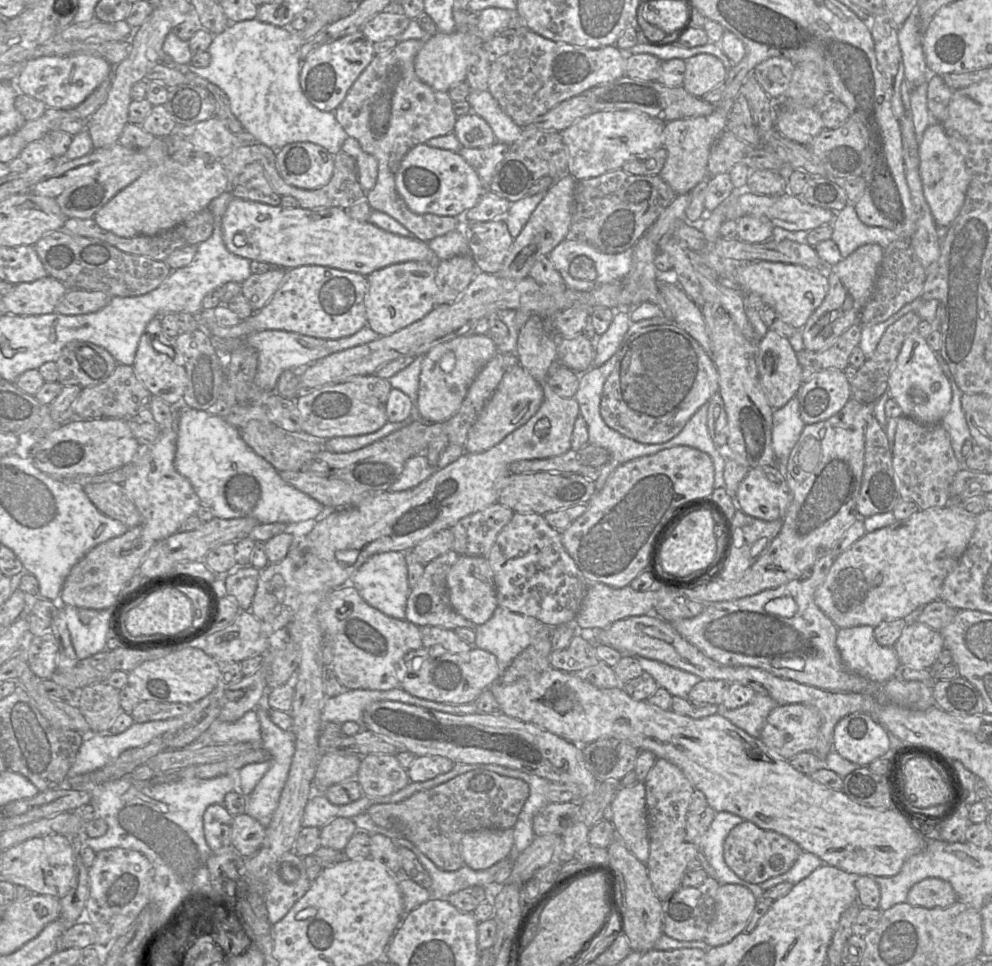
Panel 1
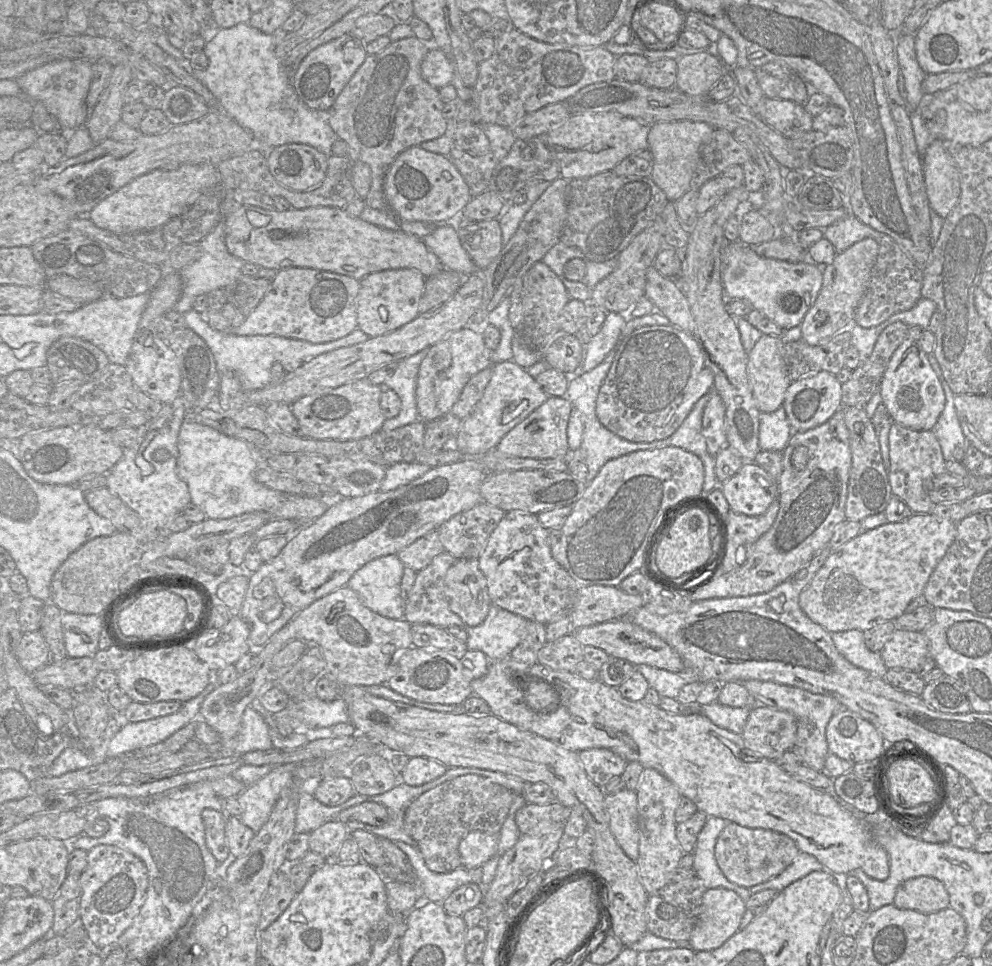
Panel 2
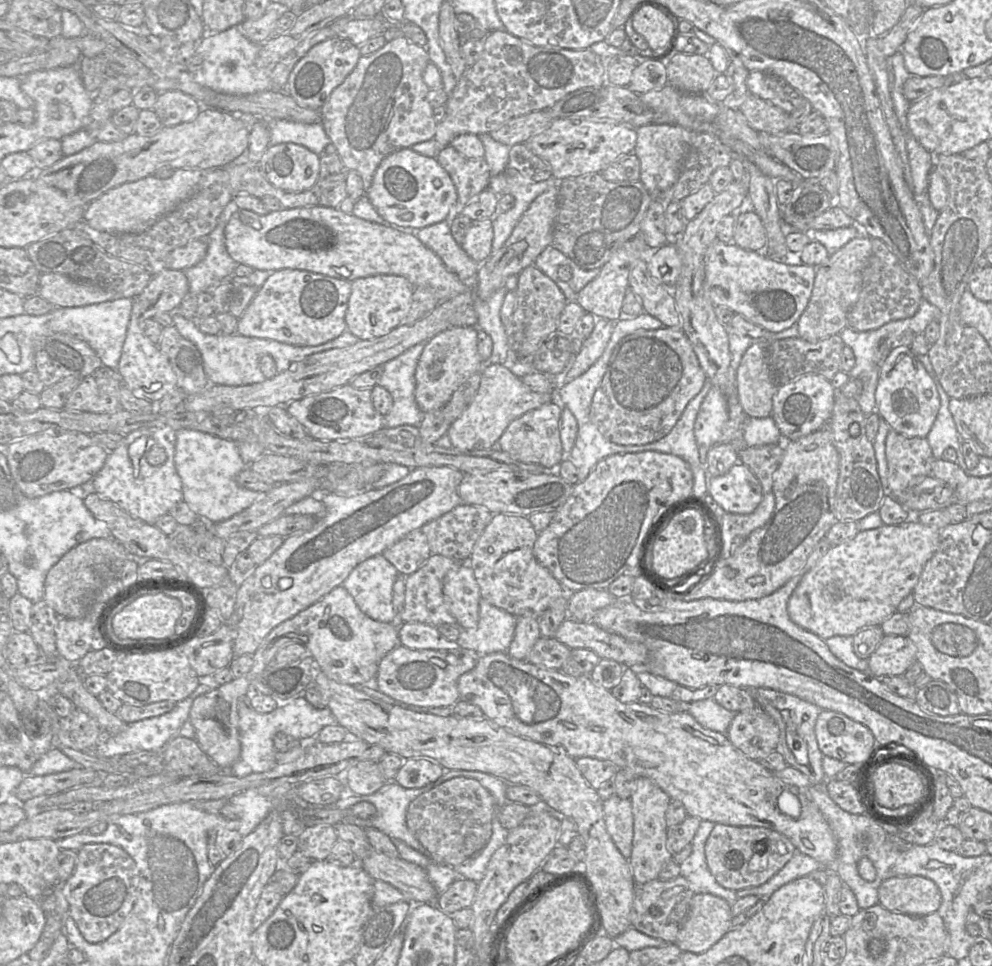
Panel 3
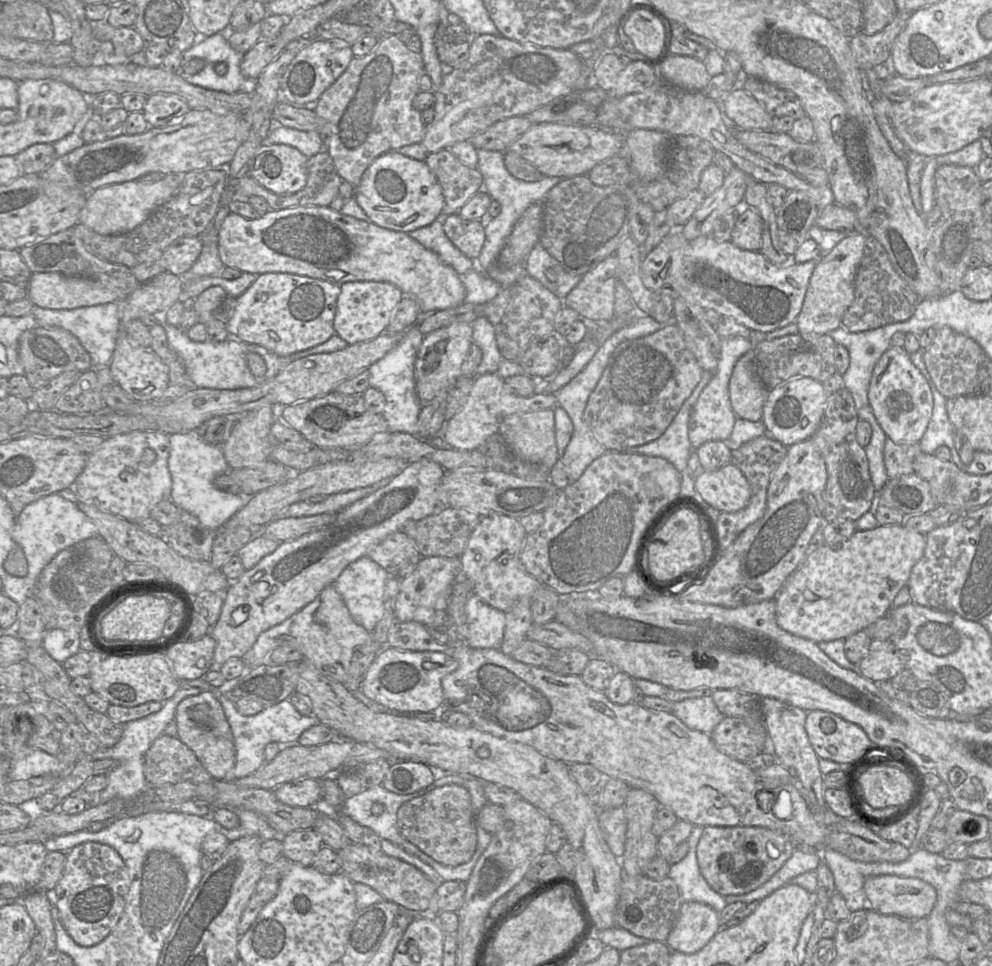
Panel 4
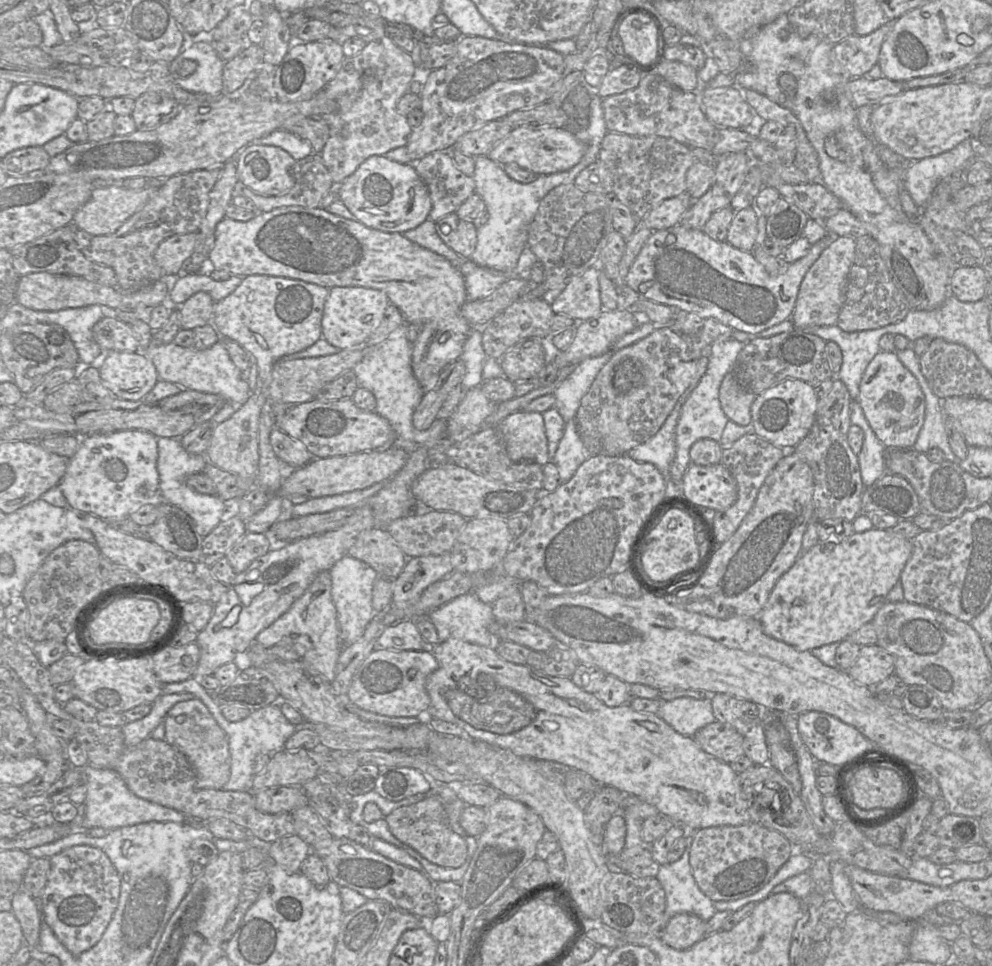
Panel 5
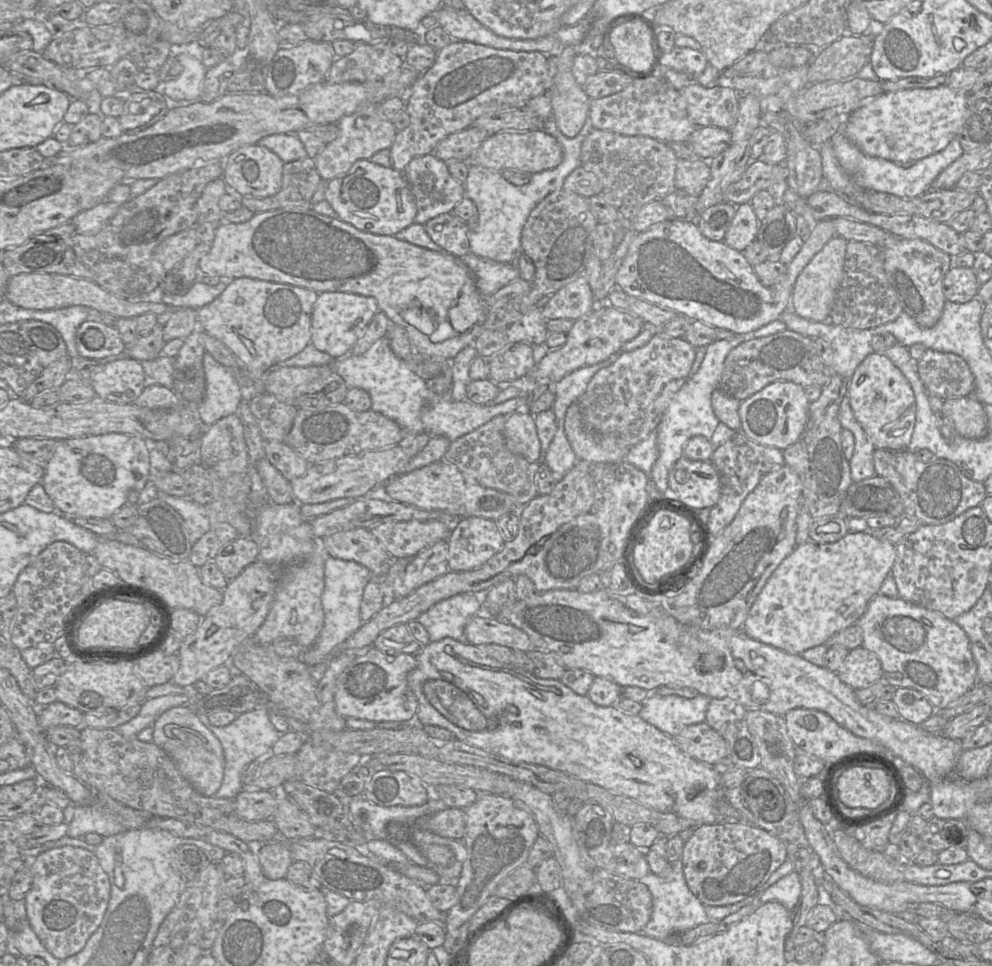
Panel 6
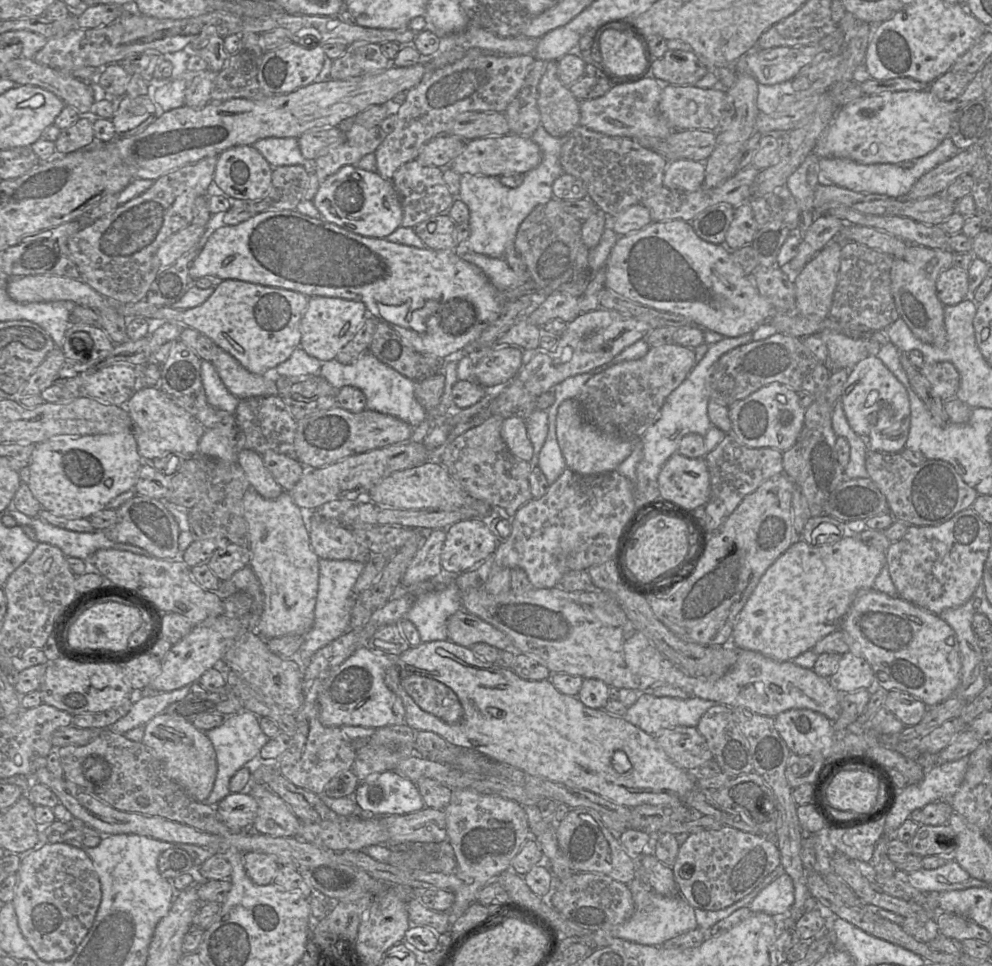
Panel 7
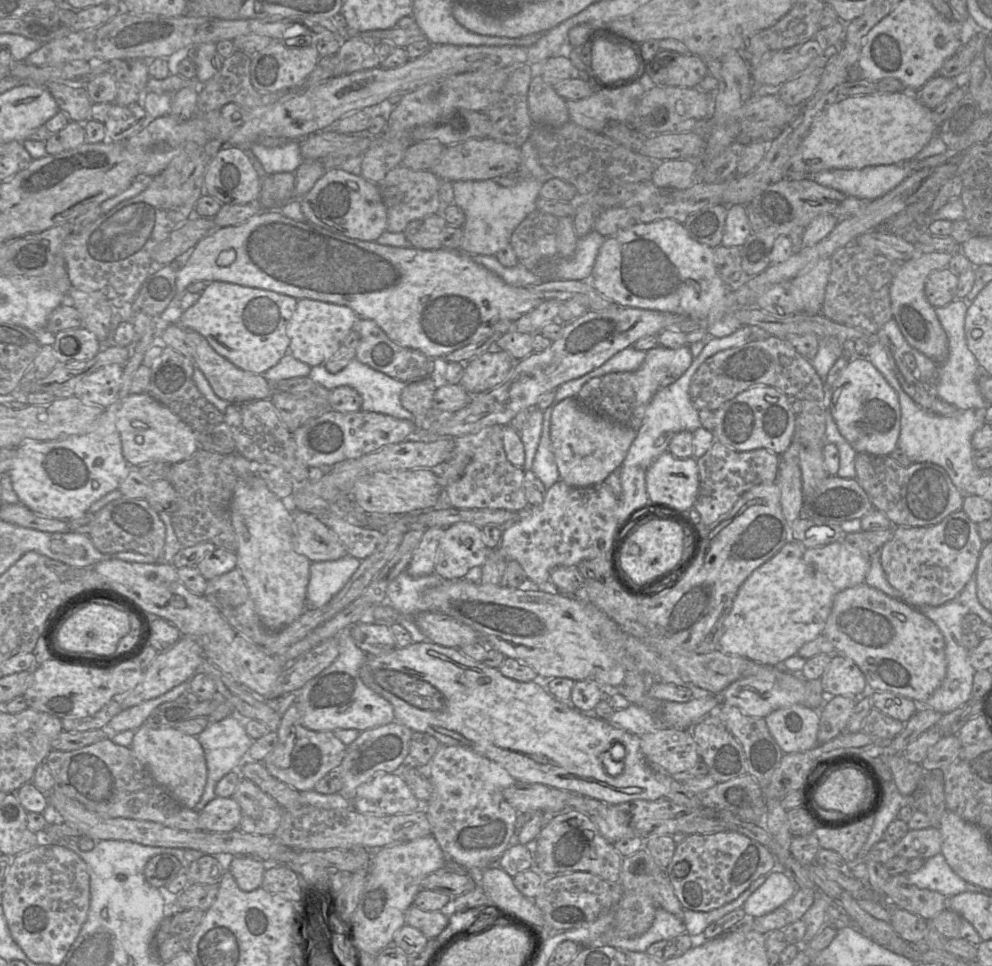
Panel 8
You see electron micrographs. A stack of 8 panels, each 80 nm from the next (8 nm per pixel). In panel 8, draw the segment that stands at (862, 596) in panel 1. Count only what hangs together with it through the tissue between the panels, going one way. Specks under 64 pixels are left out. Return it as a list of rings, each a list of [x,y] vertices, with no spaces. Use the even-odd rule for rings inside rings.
[[[841,540],[822,547],[787,542],[739,588],[725,619],[718,650],[771,666],[797,655],[805,643],[822,635],[835,596],[865,583],[869,557]]]

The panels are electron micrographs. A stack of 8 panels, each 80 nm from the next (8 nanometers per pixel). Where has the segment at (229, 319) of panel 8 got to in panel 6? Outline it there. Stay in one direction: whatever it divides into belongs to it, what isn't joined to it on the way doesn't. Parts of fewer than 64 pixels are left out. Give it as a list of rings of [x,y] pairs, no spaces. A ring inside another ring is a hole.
[[[253,278],[232,279],[213,302],[197,309],[201,331],[221,341],[237,358],[250,378],[248,396],[264,393],[263,378],[279,363],[301,352],[311,343],[311,315],[318,293],[310,289]]]

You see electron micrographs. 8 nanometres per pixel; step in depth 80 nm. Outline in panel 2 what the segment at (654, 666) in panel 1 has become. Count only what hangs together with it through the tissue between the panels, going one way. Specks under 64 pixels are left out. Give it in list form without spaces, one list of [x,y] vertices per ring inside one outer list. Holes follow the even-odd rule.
[[[647,664],[636,665],[651,688],[655,689],[661,697],[676,698],[682,687],[689,683],[682,673],[671,672]]]

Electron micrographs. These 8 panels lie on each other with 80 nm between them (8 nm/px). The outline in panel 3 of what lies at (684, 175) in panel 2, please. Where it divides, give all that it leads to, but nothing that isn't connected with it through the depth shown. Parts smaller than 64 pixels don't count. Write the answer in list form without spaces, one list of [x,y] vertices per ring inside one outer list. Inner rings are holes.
[[[648,124],[636,128],[637,140],[633,153],[640,161],[640,181],[653,195],[663,193],[677,181],[694,137],[692,130],[674,124]]]

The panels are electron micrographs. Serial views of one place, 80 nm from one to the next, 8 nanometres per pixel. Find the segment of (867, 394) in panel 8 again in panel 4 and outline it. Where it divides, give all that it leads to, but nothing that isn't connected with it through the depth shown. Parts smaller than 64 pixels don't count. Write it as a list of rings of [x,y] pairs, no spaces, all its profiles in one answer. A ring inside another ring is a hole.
[[[890,347],[875,365],[868,391],[869,406],[886,436],[896,443],[919,443],[932,416],[933,394],[927,380],[903,347]]]

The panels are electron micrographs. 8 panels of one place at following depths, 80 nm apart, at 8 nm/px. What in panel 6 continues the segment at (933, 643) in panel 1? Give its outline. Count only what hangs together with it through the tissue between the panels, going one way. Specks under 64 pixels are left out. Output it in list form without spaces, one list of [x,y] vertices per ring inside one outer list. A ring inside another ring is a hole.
[[[862,646],[849,651],[837,674],[842,682],[854,690],[866,688],[884,678],[878,656]]]

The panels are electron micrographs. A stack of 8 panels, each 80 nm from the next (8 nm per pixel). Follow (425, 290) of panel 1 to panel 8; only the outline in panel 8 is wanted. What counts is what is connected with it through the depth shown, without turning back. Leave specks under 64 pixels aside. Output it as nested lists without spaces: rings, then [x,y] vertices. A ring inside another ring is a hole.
[[[312,299],[298,300],[287,326],[288,353],[310,367],[324,365],[353,330],[357,318],[360,317],[347,306]]]

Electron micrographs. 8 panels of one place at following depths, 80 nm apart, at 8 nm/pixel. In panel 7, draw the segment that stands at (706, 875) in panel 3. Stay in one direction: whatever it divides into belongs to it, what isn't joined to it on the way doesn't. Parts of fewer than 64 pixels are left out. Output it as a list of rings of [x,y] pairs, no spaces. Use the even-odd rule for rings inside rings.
[[[639,877],[627,883],[631,890],[635,911],[632,917],[608,930],[598,930],[593,933],[605,933],[612,937],[643,945],[661,945],[664,941],[698,928],[695,908],[690,906],[680,895],[673,897],[661,896],[652,891],[648,883],[642,883]]]

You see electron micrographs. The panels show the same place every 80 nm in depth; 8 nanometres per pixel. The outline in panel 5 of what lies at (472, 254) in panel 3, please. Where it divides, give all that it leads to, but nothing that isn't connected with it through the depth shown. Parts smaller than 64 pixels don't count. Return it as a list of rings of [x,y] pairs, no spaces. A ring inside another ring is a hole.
[[[456,213],[435,222],[443,242],[459,255],[470,259],[477,245],[477,228],[472,221],[461,219]]]

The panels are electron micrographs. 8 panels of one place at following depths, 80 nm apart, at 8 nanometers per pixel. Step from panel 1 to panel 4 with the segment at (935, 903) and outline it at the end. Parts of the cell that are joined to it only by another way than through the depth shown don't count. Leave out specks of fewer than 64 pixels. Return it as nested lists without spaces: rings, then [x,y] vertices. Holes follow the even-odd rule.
[[[871,876],[865,879],[864,890],[870,909],[906,919],[927,918],[937,900],[936,889],[918,878]]]

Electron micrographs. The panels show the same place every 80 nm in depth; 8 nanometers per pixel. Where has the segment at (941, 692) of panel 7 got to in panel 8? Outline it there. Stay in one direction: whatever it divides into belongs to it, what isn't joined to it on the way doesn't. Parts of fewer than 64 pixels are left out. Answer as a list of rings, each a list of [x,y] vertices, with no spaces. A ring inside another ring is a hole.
[[[866,583],[839,592],[822,635],[834,645],[835,653],[851,659],[865,676],[868,691],[887,691],[917,703],[926,699],[943,682],[947,671],[945,640],[937,625],[917,608],[897,600]]]

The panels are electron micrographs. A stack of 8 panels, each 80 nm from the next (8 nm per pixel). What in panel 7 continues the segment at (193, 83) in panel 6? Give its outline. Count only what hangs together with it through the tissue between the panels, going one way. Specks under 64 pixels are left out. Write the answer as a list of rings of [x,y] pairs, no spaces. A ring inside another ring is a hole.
[[[182,76],[173,80],[154,79],[152,77],[149,83],[147,95],[161,109],[161,113],[185,105],[187,80]]]

